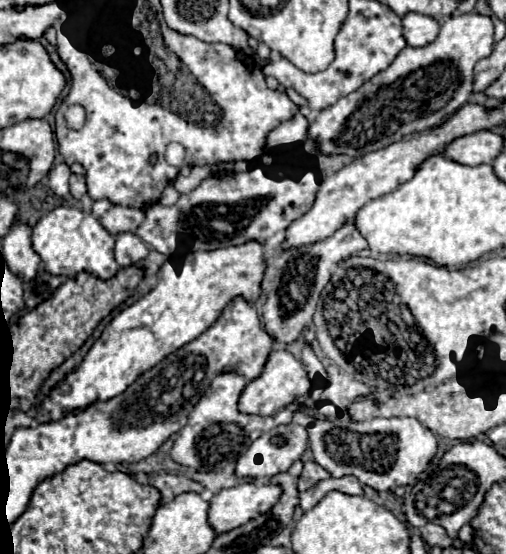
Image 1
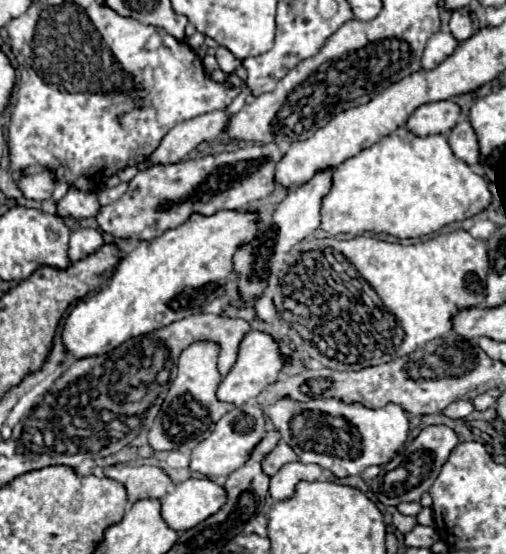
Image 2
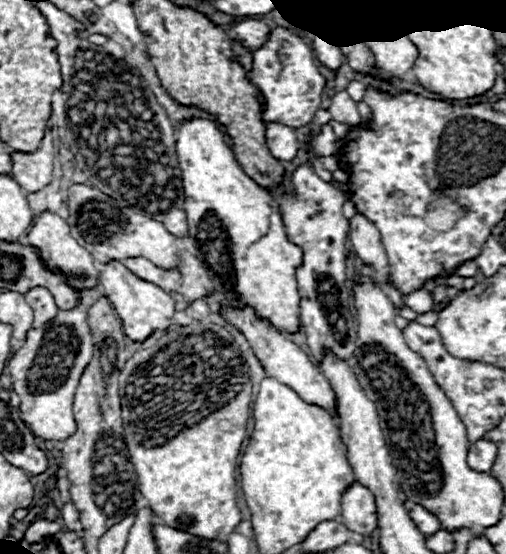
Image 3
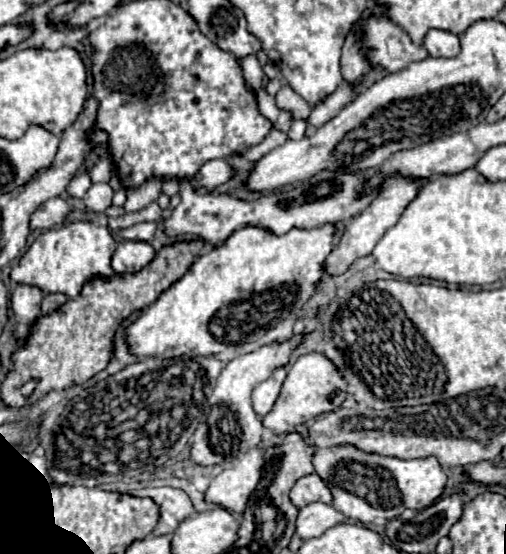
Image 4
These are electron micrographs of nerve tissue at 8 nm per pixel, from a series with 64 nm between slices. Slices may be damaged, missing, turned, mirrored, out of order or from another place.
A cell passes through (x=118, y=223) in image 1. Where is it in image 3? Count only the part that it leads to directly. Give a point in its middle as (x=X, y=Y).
(x=324, y=145)

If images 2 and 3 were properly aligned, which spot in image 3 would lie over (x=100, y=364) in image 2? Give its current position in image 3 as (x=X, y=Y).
(x=160, y=140)

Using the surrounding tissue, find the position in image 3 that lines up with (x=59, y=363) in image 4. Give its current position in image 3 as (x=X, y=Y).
(x=180, y=64)

